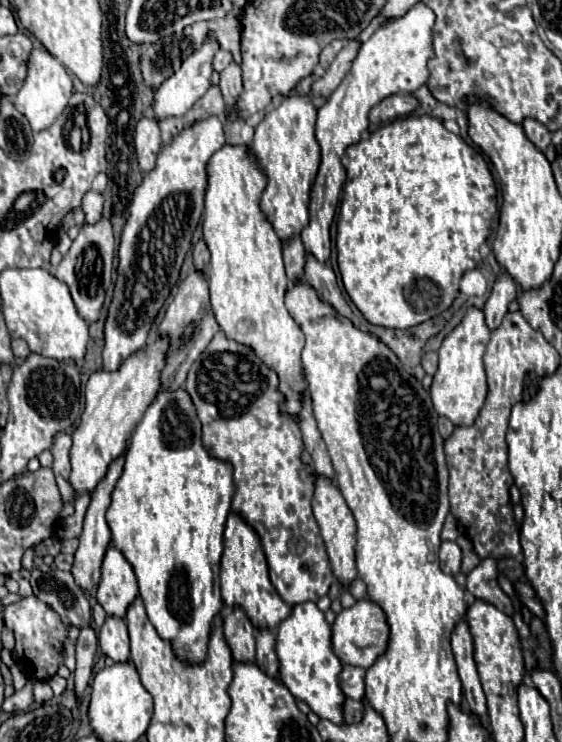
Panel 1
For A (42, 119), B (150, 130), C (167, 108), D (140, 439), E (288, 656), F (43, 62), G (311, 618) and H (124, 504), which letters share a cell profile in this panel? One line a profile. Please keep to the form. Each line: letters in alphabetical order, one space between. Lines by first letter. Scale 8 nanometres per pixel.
A F
B
C
D H
E G

